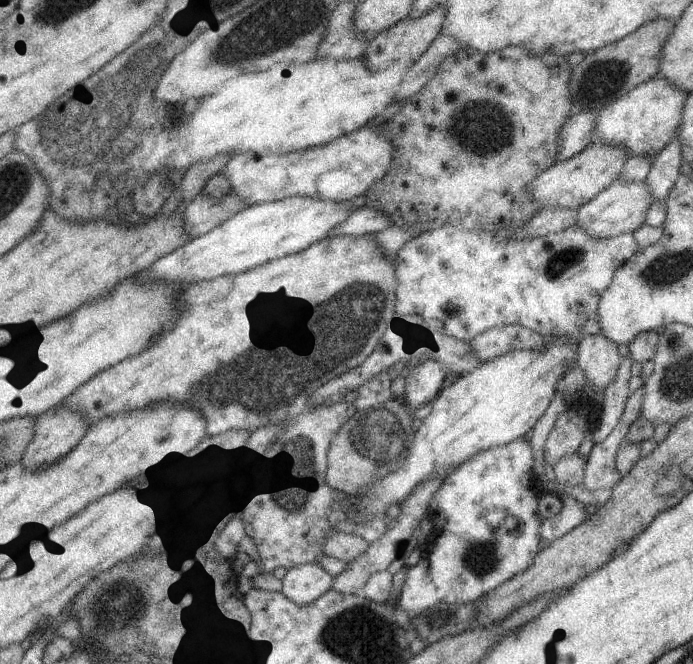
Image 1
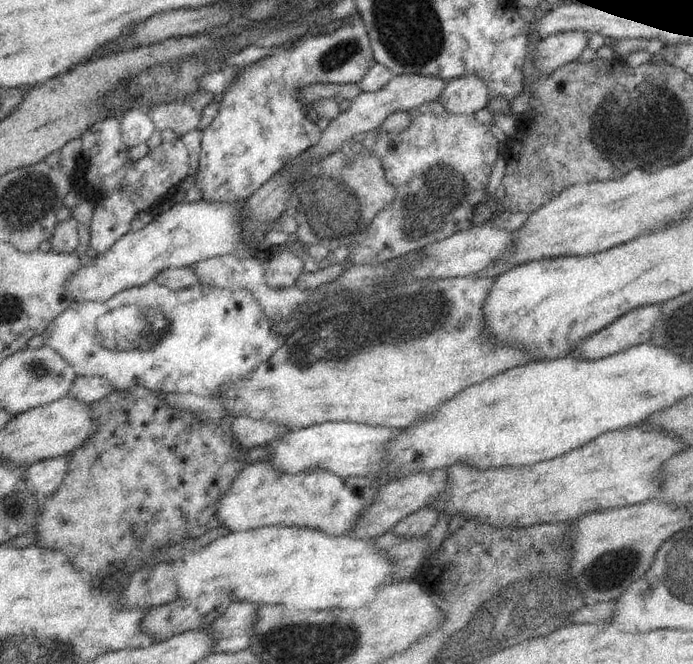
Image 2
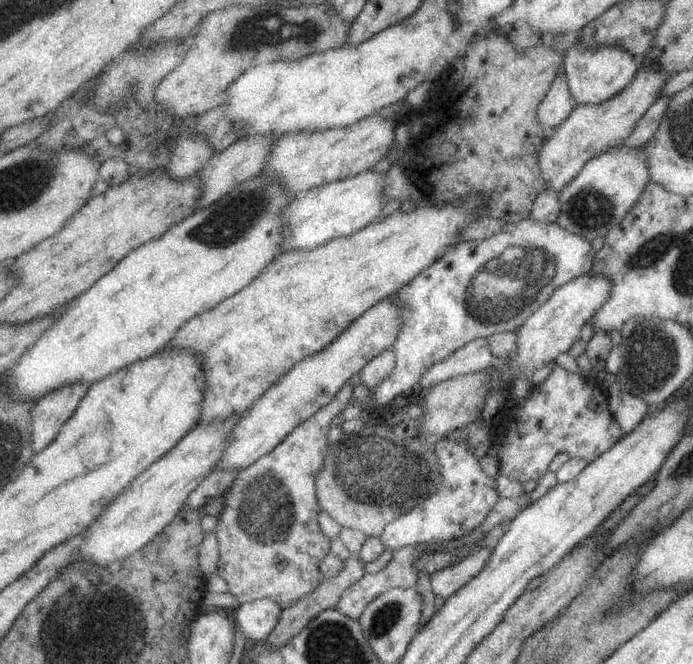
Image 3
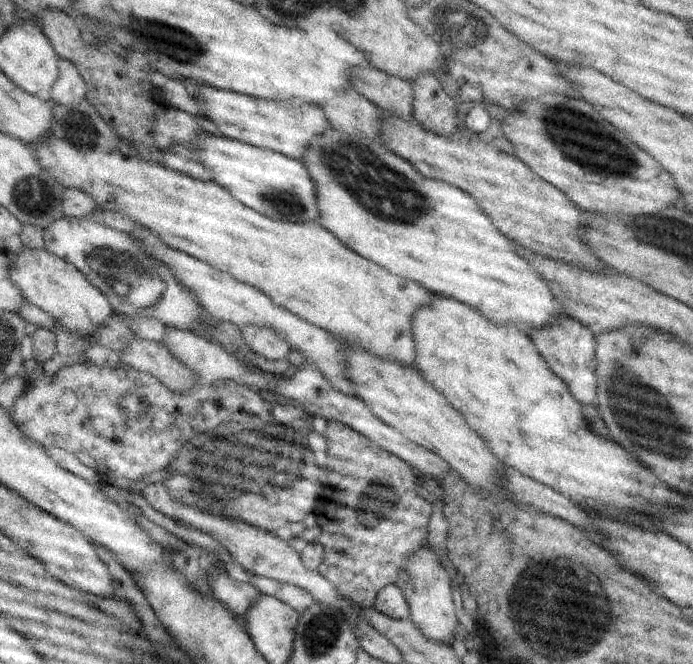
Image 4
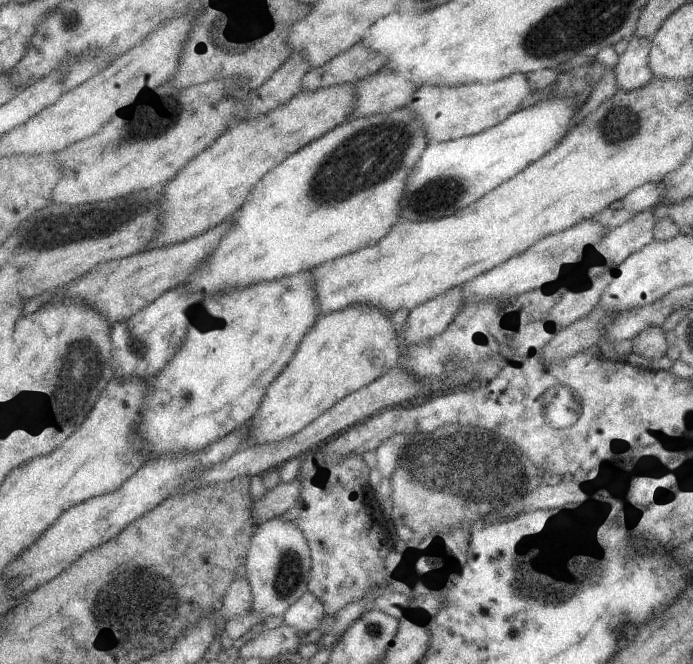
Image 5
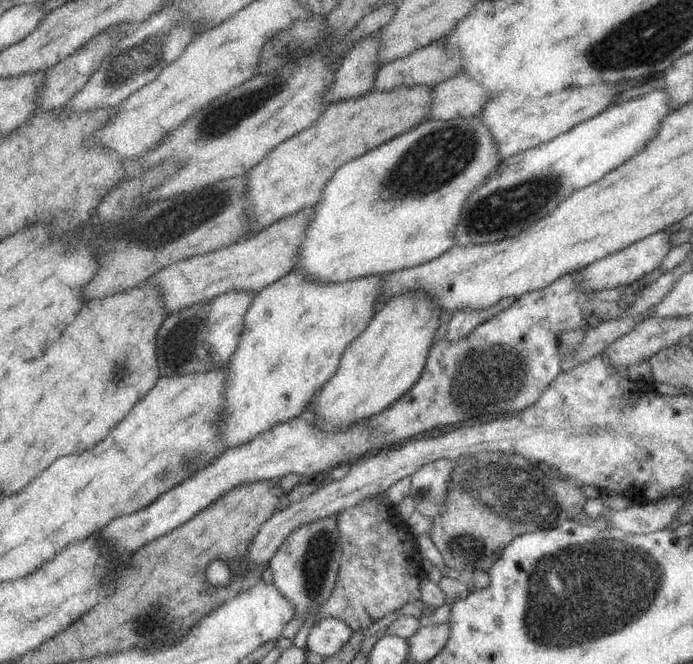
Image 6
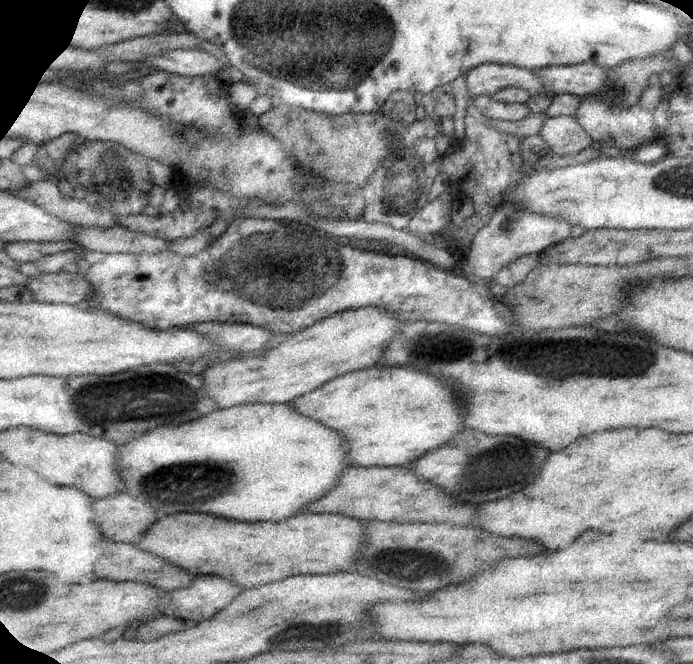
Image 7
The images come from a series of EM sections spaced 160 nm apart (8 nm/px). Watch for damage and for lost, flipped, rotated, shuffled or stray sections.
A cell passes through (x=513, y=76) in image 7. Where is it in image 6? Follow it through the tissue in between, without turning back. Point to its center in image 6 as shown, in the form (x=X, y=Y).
(x=427, y=641)

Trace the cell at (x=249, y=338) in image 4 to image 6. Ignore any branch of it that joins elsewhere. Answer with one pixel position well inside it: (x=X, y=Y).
(x=462, y=323)

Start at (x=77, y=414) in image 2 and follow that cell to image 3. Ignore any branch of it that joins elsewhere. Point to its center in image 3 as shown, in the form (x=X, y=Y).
(x=589, y=131)

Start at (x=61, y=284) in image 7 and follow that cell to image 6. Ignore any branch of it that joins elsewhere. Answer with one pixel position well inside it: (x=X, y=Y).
(x=629, y=266)

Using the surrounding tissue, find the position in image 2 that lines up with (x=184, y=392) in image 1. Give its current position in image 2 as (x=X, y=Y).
(x=519, y=319)

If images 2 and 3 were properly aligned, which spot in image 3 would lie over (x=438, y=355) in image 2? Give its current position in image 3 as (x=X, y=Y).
(x=206, y=355)

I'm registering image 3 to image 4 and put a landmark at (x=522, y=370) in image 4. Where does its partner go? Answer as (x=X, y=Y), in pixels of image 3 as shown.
(x=125, y=394)

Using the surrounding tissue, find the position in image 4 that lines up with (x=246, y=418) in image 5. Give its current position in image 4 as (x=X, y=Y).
(x=446, y=418)

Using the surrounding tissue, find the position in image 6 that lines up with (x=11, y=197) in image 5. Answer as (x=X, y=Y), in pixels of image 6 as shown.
(x=44, y=205)

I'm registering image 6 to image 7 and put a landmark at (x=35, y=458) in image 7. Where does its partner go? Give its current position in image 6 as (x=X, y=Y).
(x=605, y=87)

